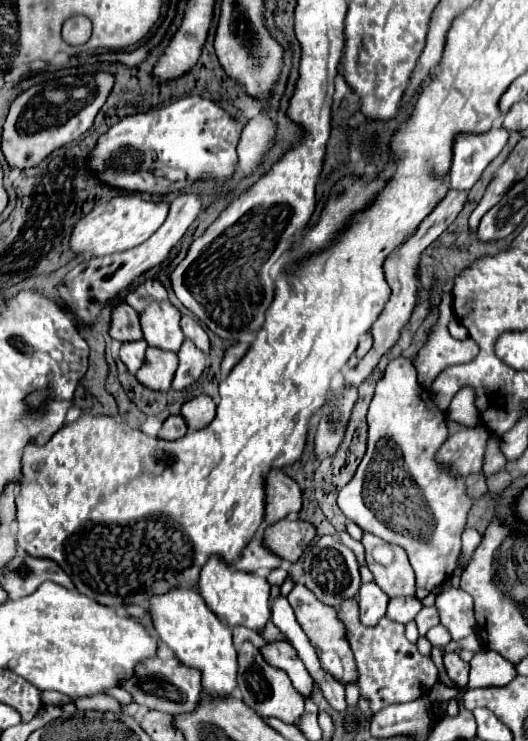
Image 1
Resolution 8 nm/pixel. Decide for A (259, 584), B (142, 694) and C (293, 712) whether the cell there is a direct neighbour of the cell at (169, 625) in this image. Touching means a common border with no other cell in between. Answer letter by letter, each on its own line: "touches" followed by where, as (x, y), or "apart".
A: touches (211, 609)
B: touches (190, 666)
C: touches (237, 668)

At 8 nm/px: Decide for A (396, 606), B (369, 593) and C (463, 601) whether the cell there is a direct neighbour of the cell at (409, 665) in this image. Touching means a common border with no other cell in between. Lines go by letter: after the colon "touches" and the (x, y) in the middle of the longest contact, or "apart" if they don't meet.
A: touches (395, 620)
B: touches (362, 620)
C: apart

